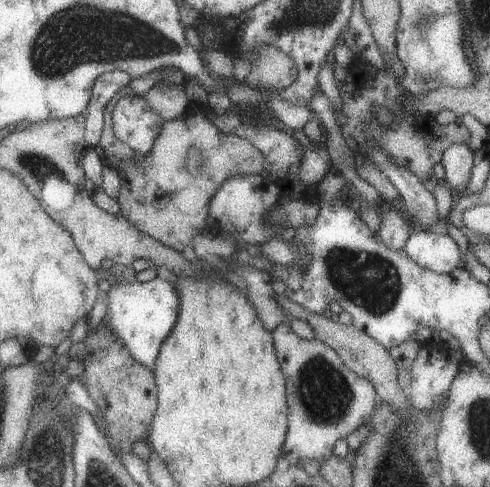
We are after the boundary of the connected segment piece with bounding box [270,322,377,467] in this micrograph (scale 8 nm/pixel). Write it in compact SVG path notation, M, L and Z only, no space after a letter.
M280 322L270 333L275 358L285 377L287 396L282 455L289 464L298 467L305 460L315 460L320 465L331 458L336 440L347 438L361 424L369 424L377 394L371 382L349 370L332 348L315 338L299 338L288 322Z

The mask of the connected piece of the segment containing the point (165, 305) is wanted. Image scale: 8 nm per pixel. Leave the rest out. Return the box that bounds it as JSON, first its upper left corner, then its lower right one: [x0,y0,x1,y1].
[102,277,179,369]

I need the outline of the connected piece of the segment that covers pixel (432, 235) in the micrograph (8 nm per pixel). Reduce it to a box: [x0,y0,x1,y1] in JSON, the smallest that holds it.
[402,228,464,274]

